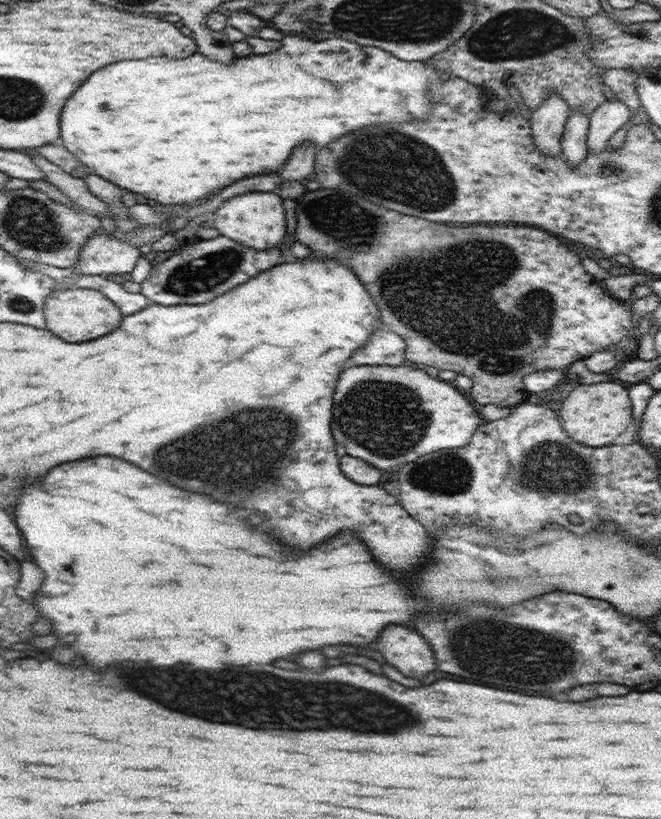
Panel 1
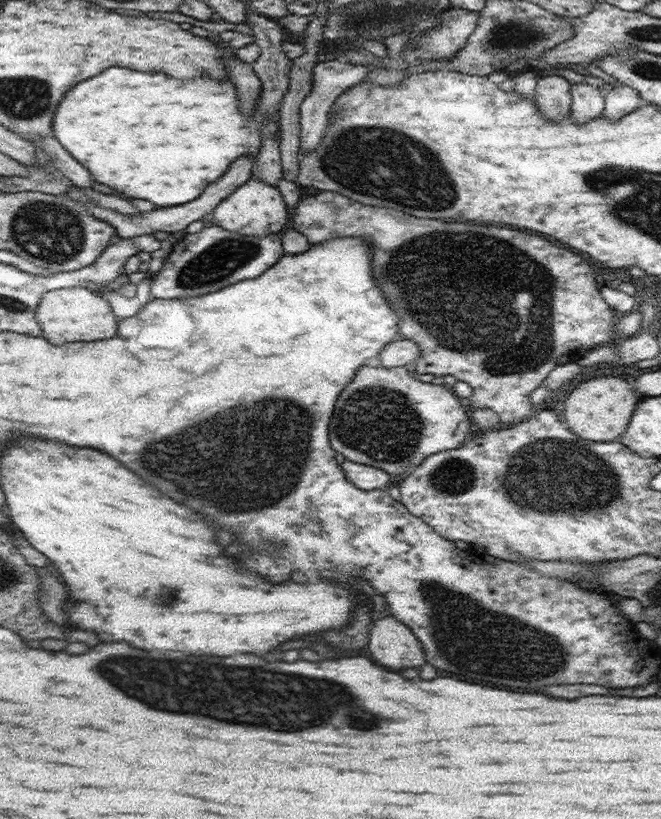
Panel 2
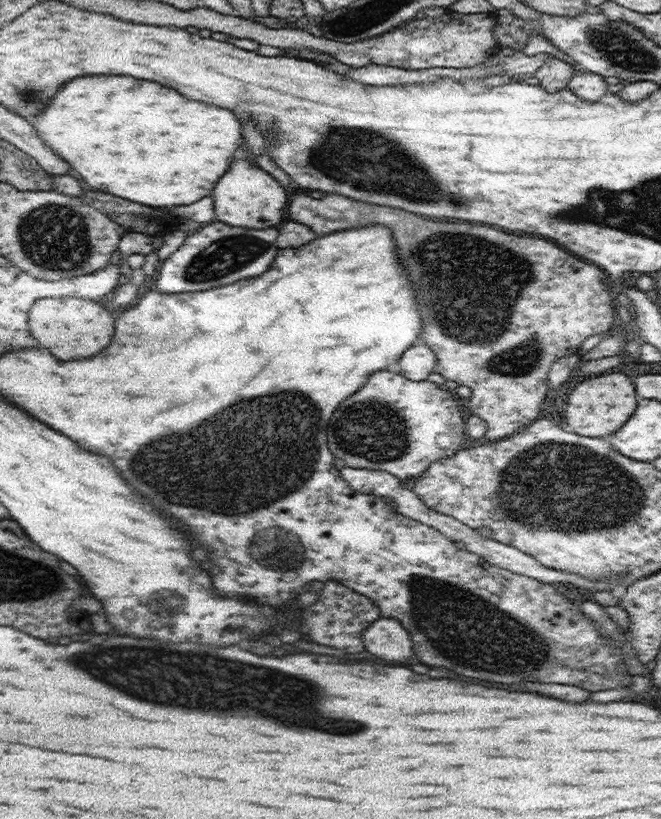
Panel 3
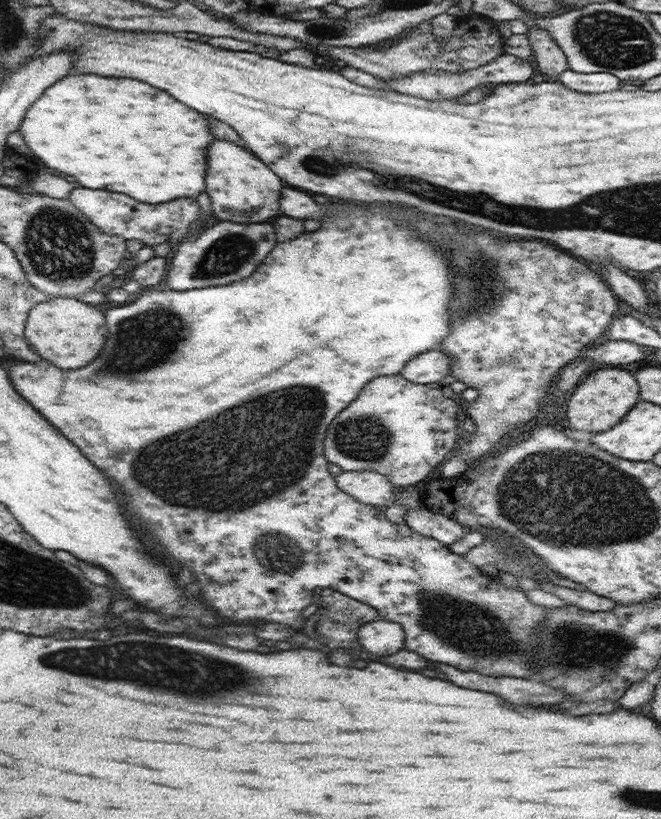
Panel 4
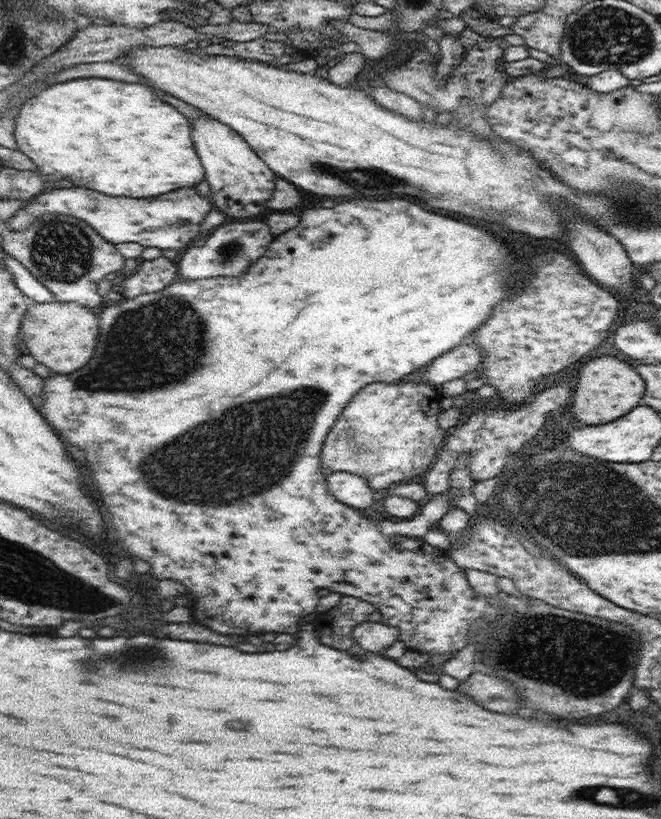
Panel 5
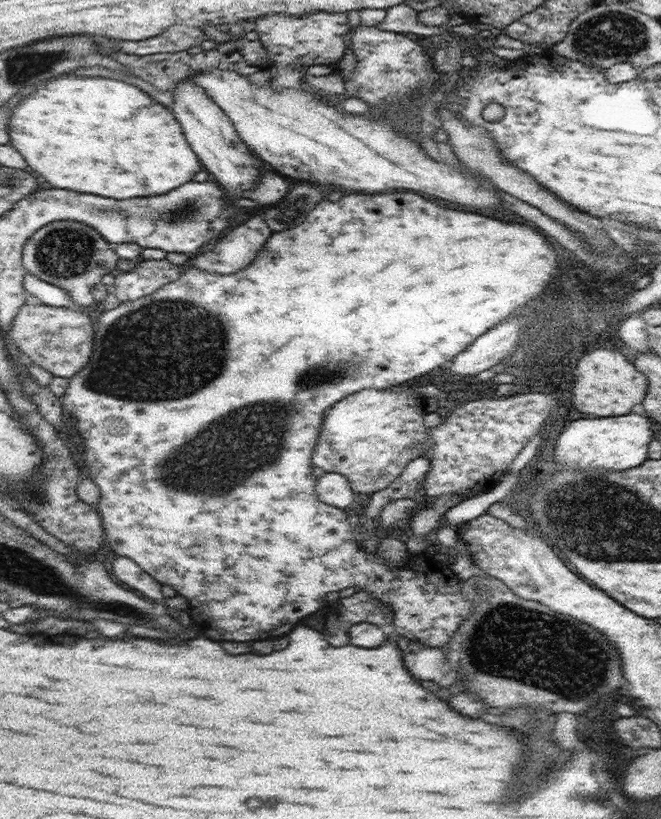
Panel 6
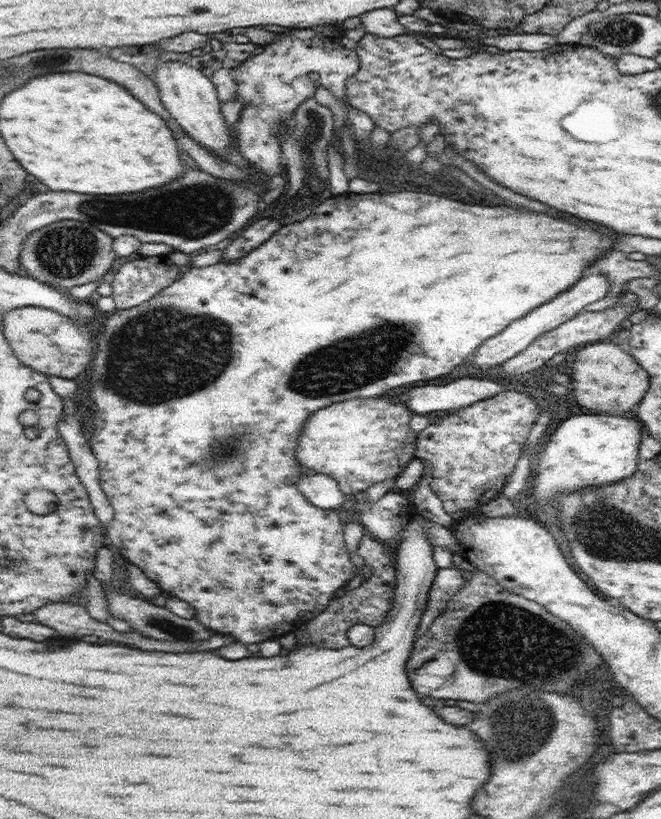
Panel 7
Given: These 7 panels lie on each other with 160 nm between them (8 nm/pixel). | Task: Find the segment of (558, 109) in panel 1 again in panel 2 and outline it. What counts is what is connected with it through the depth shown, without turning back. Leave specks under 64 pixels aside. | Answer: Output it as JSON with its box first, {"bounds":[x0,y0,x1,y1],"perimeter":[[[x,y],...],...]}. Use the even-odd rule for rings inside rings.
{"bounds":[533,74,571,122],"perimeter":[[[552,74],[539,78],[533,98],[546,120],[560,122],[571,110],[571,84],[568,80]]]}

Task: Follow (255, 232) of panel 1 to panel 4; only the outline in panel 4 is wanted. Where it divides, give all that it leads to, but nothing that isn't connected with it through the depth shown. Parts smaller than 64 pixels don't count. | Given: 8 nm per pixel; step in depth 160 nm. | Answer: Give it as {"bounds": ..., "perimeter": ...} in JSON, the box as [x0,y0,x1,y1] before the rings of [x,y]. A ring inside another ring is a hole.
{"bounds":[206,140,286,223],"perimeter":[[[214,140],[208,152],[206,190],[212,200],[212,212],[231,223],[268,223],[281,216],[281,190],[286,183],[247,147],[228,140]]]}

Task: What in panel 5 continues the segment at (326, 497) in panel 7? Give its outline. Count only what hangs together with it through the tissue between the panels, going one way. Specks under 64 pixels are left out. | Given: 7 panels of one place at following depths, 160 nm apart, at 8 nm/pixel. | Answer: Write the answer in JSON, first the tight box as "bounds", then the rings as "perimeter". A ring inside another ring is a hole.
{"bounds":[326,471,378,510],"perimeter":[[[334,471],[326,477],[326,486],[336,500],[365,510],[378,504],[374,490],[365,478],[344,471]]]}

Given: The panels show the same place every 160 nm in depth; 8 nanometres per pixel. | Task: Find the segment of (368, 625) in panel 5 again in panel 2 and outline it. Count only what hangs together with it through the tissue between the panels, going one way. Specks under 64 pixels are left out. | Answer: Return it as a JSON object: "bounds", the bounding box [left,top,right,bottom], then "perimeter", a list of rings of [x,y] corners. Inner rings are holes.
{"bounds":[368,618,424,668],"perimeter":[[[396,618],[374,622],[368,644],[376,662],[390,668],[418,668],[424,664],[424,650],[416,636]]]}

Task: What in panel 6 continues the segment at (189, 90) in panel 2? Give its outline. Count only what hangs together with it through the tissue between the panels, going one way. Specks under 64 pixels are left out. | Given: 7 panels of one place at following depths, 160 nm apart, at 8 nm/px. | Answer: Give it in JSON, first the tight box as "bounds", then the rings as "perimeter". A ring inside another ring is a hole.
{"bounds":[9,76,204,198],"perimeter":[[[60,76],[40,84],[9,116],[10,144],[56,188],[134,198],[166,194],[204,166],[182,136],[174,114],[132,84],[110,78]]]}

